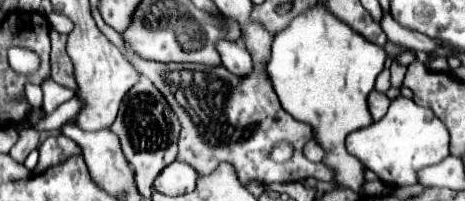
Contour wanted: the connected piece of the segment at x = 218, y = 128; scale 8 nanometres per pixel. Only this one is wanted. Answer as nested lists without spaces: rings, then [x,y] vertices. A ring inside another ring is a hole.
[[[250,21],[242,27],[242,39],[254,61],[252,73],[244,79],[202,77],[200,63],[156,63],[134,57],[132,53],[126,55],[126,59],[162,91],[182,123],[178,159],[192,165],[200,175],[212,173],[220,163],[230,163],[236,169],[242,185],[248,181],[258,181],[262,185],[266,181],[296,183],[308,177],[318,181],[334,181],[334,169],[328,165],[316,165],[302,153],[304,145],[312,139],[312,127],[288,115],[272,89],[272,81],[266,73],[270,43],[274,39],[272,33],[262,23]],[[278,141],[290,141],[294,145],[292,159],[282,165],[270,163],[266,157],[270,147]]]

